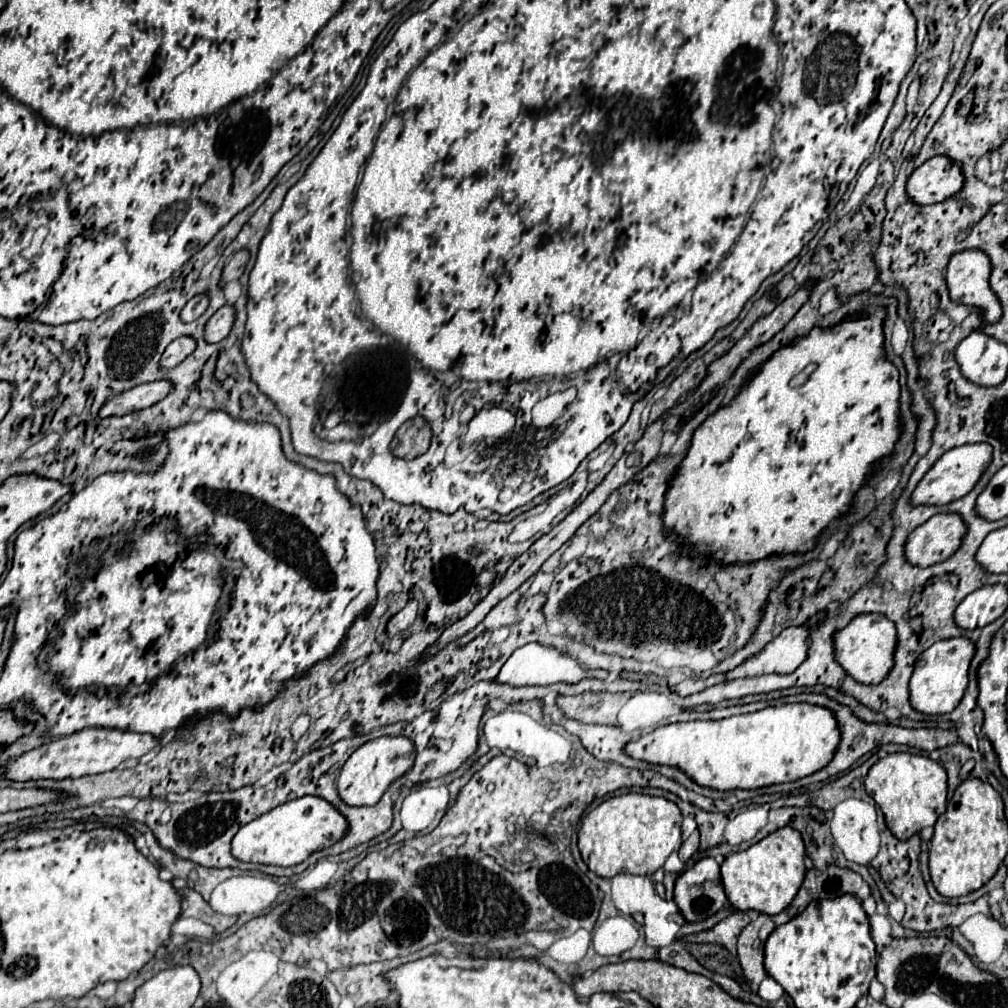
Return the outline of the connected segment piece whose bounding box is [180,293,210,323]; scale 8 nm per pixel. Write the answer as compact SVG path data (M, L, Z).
M198 293L198 295L194 295L186 305L184 305L184 309L182 309L182 313L180 313L180 317L182 317L182 321L194 321L194 319L198 319L204 311L206 311L206 307L208 307L208 293Z

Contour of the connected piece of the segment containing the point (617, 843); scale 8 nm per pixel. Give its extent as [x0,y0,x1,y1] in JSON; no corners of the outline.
[578,793,680,879]

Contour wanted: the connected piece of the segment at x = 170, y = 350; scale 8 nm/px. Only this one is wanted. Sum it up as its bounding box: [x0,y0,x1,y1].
[160,335,196,369]

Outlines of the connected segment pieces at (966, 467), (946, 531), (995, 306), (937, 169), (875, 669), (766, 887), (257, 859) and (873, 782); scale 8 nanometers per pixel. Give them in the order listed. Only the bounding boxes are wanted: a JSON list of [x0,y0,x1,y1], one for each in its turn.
[[912,443,992,505],[906,513,966,567],[946,249,1002,327],[906,155,964,205],[834,613,898,685],[720,829,804,915],[232,795,350,867],[866,753,946,841]]

